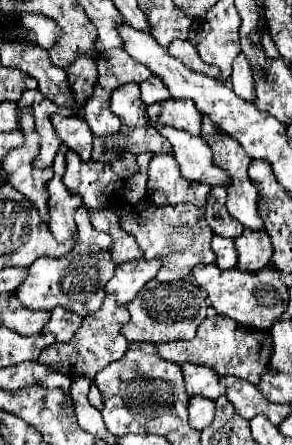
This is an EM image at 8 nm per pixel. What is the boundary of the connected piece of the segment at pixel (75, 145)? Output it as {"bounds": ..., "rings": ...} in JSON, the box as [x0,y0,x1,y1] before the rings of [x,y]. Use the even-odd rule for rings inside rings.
{"bounds":[51,115,93,159],"rings":[[[51,115],[51,123],[55,127],[57,137],[61,143],[65,143],[69,149],[73,149],[81,159],[91,159],[91,143],[93,133],[89,131],[89,125],[79,117],[65,117],[65,115]]]}

